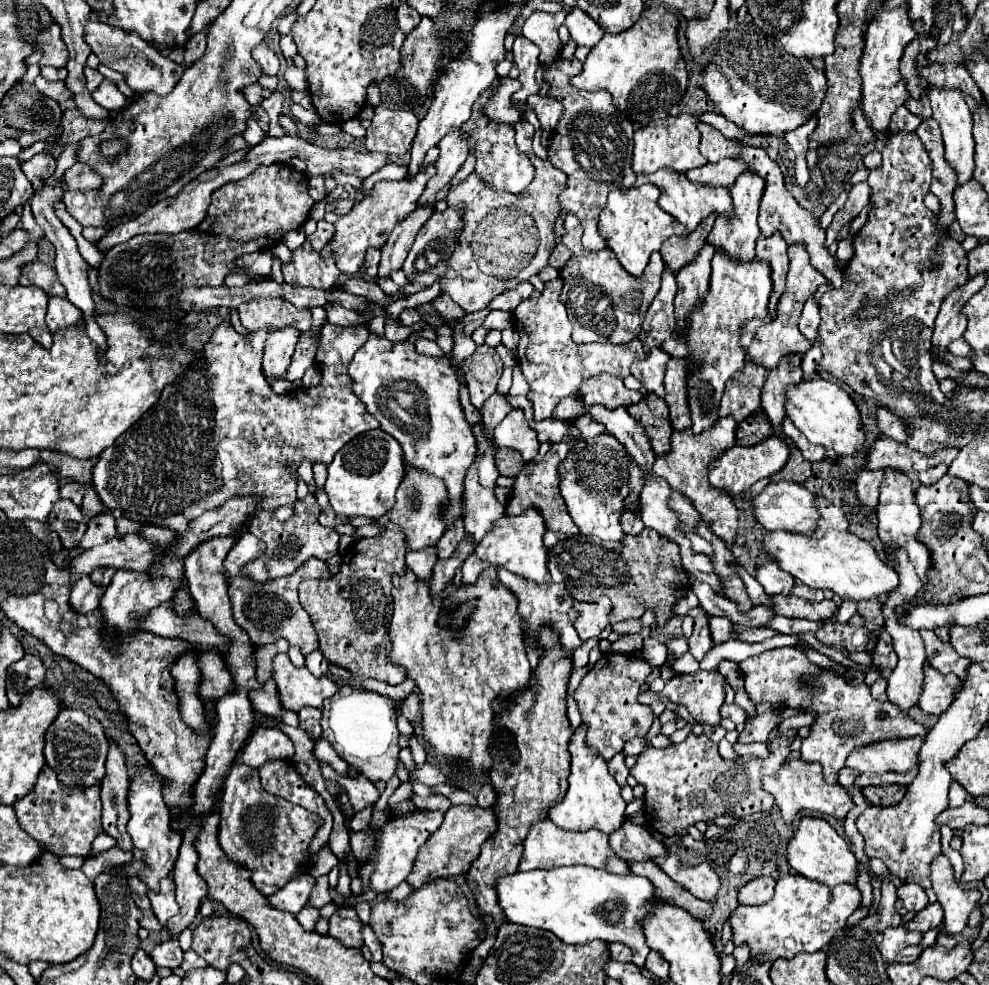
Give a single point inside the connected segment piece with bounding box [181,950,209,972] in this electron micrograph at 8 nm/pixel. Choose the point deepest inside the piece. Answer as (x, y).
(192, 960)

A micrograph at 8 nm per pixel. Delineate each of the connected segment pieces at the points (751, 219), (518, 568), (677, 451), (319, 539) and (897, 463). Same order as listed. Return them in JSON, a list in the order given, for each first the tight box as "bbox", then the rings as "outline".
[{"bbox":[707,172,765,262],"outline":[[[743,172],[735,184],[731,186],[731,198],[733,198],[733,214],[727,216],[717,216],[715,226],[707,238],[709,244],[715,246],[715,250],[725,252],[725,256],[729,256],[731,260],[741,260],[741,262],[749,262],[755,258],[755,244],[757,238],[761,234],[759,226],[757,226],[757,218],[759,218],[759,200],[765,188],[765,180],[761,180],[759,176],[753,176],[751,172]]]},{"bbox":[463,508,547,584],"outline":[[[533,508],[525,510],[521,516],[497,520],[495,528],[481,540],[481,544],[473,550],[473,554],[463,564],[463,584],[475,584],[477,578],[485,572],[487,566],[503,566],[509,572],[523,576],[525,580],[533,580],[537,584],[547,584],[547,548],[543,544],[545,522],[541,514]]]},{"bbox":[651,418,739,544],"outline":[[[721,418],[711,430],[705,430],[699,436],[693,434],[689,428],[681,432],[673,430],[671,452],[665,456],[659,456],[651,468],[653,474],[659,478],[665,478],[673,490],[685,494],[693,502],[697,512],[703,516],[703,520],[709,524],[709,528],[717,536],[721,536],[727,544],[735,544],[737,540],[739,510],[729,494],[721,494],[719,490],[709,488],[707,470],[711,460],[717,460],[719,456],[723,456],[725,450],[729,450],[735,444],[735,428],[737,428],[737,422],[733,418]]]},{"bbox":[243,494,339,582],"outline":[[[307,494],[307,498],[295,502],[295,514],[287,522],[279,524],[279,534],[275,534],[275,516],[273,514],[267,514],[267,512],[255,514],[249,522],[249,532],[255,534],[259,540],[263,540],[267,544],[267,550],[259,560],[247,564],[243,568],[243,574],[251,576],[257,582],[263,582],[269,578],[279,578],[279,576],[287,576],[287,574],[295,572],[297,566],[311,556],[317,556],[321,560],[335,556],[337,548],[339,548],[339,534],[335,532],[335,528],[327,528],[327,526],[319,524],[319,520],[317,520],[319,512],[321,512],[321,506],[319,506],[317,498],[313,494]]]},{"bbox":[865,438,958,472],"outline":[[[879,438],[869,450],[869,462],[865,468],[877,470],[877,468],[891,466],[891,468],[899,468],[901,472],[911,472],[911,470],[921,472],[939,462],[949,466],[958,452],[957,448],[945,448],[941,452],[933,452],[933,456],[921,456],[921,452],[909,450],[903,442]]]}]

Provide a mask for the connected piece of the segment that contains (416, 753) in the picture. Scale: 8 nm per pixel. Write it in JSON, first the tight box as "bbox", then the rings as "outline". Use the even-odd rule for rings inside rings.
{"bbox":[409,736,427,766],"outline":[[[415,736],[415,738],[411,738],[409,748],[411,748],[411,754],[413,754],[415,764],[417,764],[417,766],[425,764],[425,760],[427,760],[427,750],[425,750],[425,744],[423,744],[417,736]]]}

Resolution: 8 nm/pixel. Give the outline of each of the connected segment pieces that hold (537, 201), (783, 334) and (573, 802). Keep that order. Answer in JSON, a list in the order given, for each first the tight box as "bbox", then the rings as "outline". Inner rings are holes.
[{"bbox":[441,120,567,312],"outline":[[[527,120],[517,122],[513,128],[517,132],[517,148],[525,152],[535,166],[533,182],[519,194],[505,194],[485,186],[477,174],[469,174],[467,180],[453,186],[447,196],[449,206],[465,210],[465,228],[457,238],[459,244],[449,260],[449,270],[441,278],[441,290],[449,294],[453,302],[457,302],[465,312],[483,310],[497,294],[515,288],[519,282],[529,280],[533,274],[539,274],[539,270],[547,266],[547,260],[557,244],[553,232],[555,220],[561,214],[557,196],[565,190],[567,176],[533,152],[531,142],[535,128]]]},{"bbox":[747,244,827,370],"outline":[[[801,244],[789,246],[789,262],[791,262],[791,268],[789,268],[789,274],[787,274],[787,286],[785,286],[785,290],[781,294],[781,300],[777,304],[775,318],[769,324],[763,324],[761,328],[757,328],[755,338],[753,338],[751,346],[747,348],[749,360],[767,368],[767,370],[773,370],[779,364],[781,358],[785,358],[789,354],[805,354],[811,348],[811,342],[805,340],[805,336],[801,336],[801,332],[797,328],[797,322],[799,322],[799,314],[801,314],[803,304],[813,296],[817,286],[827,282],[825,276],[821,276],[809,264],[809,254],[805,252],[805,248]]]},{"bbox":[549,724,627,834],"outline":[[[585,724],[573,734],[571,740],[571,774],[569,774],[569,790],[565,798],[549,810],[549,818],[555,826],[569,830],[569,832],[583,832],[583,830],[601,830],[605,834],[615,832],[625,822],[625,806],[627,802],[621,798],[621,788],[615,778],[607,770],[607,762],[601,760],[593,750],[585,746]]]}]

